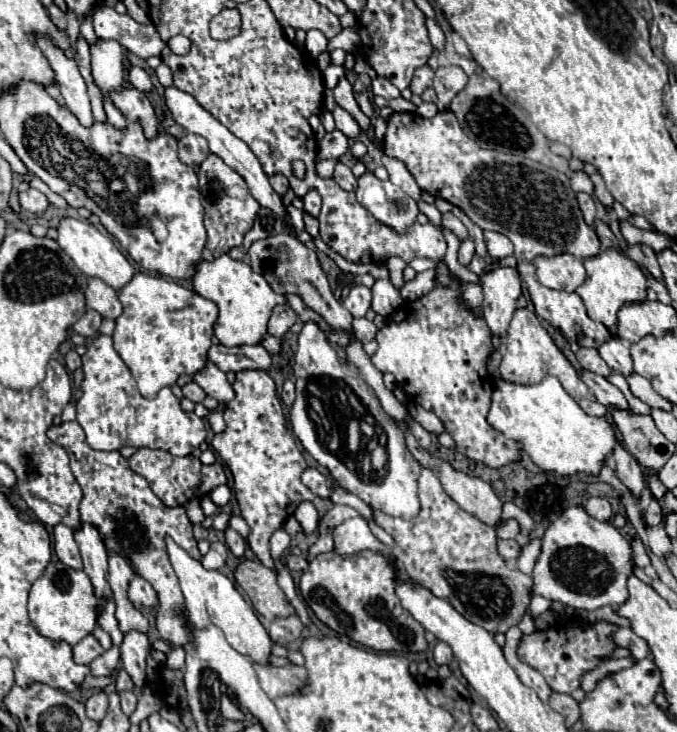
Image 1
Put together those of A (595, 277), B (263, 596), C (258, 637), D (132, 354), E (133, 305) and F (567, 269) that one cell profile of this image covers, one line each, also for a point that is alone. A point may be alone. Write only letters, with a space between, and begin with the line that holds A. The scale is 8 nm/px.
A
B
C
D E
F

